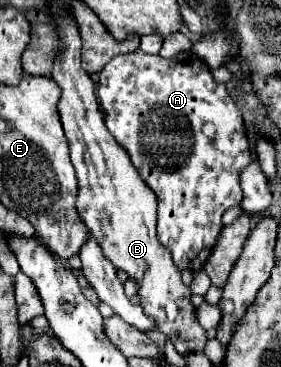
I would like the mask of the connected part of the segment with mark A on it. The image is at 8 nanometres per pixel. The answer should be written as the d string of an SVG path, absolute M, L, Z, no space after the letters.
M138 50L114 56L102 68L98 98L104 110L106 128L130 154L134 168L158 196L160 244L170 250L178 270L202 270L222 230L222 214L242 202L240 172L252 162L242 114L226 86L214 82L210 68L194 52L180 52L180 56L168 60Z

